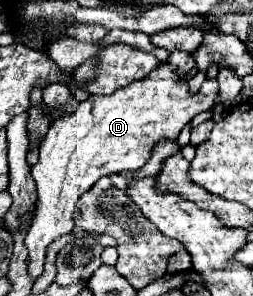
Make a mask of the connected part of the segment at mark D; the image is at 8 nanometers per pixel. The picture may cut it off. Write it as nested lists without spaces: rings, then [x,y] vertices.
[[[160,64],[150,72],[150,76],[108,96],[92,94],[88,100],[78,104],[76,112],[64,114],[58,122],[52,122],[40,144],[40,158],[32,166],[38,206],[24,238],[24,246],[28,248],[26,266],[32,280],[42,276],[46,250],[52,240],[74,228],[72,216],[82,192],[90,190],[94,182],[106,174],[142,168],[156,142],[176,140],[186,122],[190,122],[196,114],[214,108],[218,94],[216,80],[206,80],[194,96],[188,94],[188,86],[180,86],[178,80],[180,76],[170,64]]]

